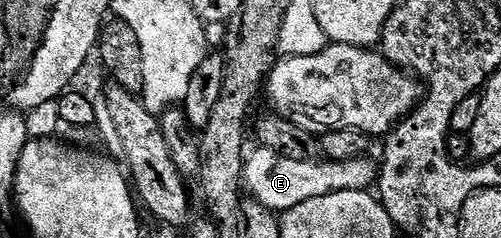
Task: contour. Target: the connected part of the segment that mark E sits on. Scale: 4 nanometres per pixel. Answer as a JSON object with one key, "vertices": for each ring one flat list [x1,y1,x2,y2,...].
{"vertices":[[257,147,256,152,249,151,244,161,244,172,242,184,247,195,251,199,257,200,263,208,270,208,277,214,290,211,294,206,302,202,308,202,310,198,325,196,331,192,341,192,342,190,358,190,359,192,371,189,378,180,378,168,375,163,371,164,371,159,359,158,357,160,330,160,327,158,313,158,310,160,295,160,279,156,274,150]]}

